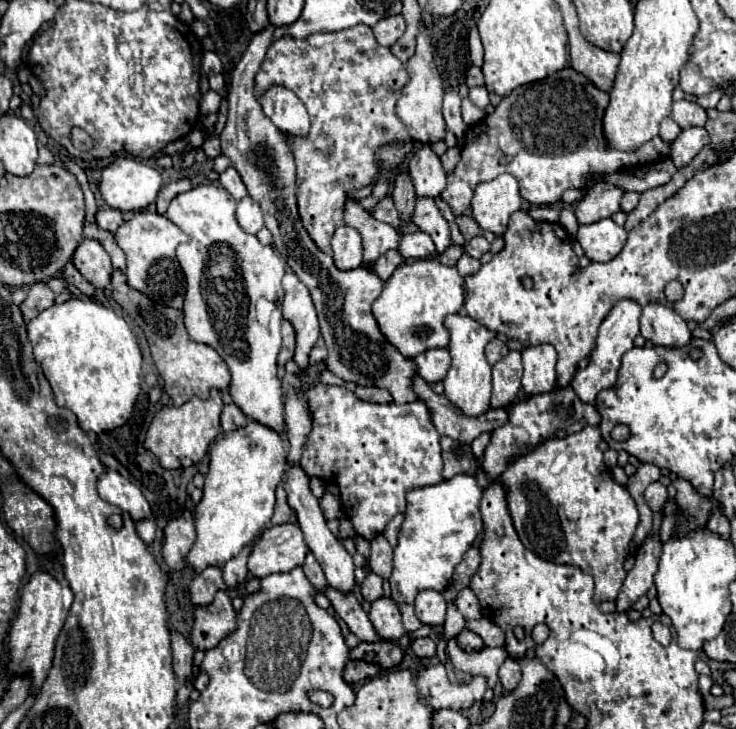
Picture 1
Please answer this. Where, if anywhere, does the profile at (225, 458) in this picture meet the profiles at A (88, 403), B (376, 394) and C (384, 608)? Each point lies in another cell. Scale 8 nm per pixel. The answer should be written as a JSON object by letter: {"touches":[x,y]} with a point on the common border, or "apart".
{"A":"apart","B":"apart","C":"apart"}

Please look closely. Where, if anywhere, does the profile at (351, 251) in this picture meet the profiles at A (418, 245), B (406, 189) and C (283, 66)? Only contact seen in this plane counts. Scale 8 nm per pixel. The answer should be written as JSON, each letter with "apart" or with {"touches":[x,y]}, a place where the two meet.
{"A":"apart","B":"apart","C":{"touches":[331,238]}}

